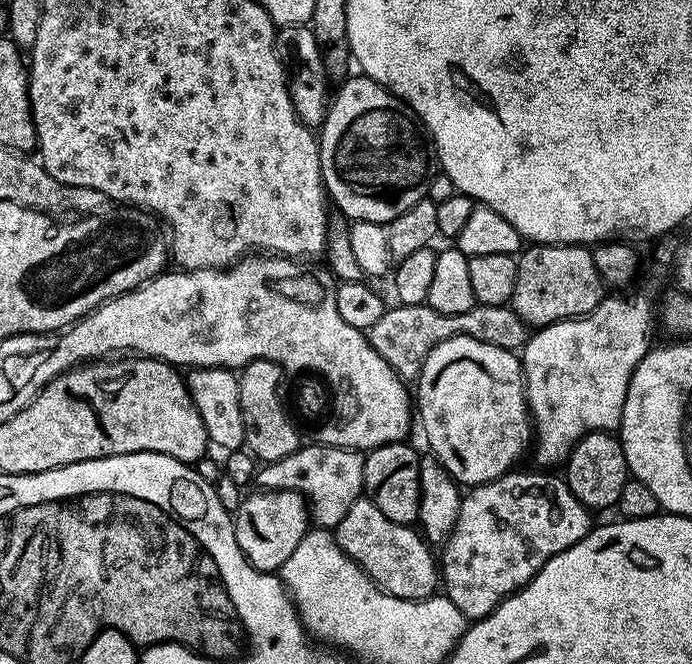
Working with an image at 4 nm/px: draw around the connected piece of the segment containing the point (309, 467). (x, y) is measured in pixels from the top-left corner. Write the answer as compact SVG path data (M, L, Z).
M308 442L286 458L265 463L255 473L254 480L269 492L300 492L307 501L311 523L318 528L334 530L364 492L364 457L363 451L354 448Z

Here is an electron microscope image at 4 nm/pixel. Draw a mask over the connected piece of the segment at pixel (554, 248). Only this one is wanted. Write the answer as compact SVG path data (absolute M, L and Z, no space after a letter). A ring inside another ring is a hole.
M533 243L519 253L516 261L516 281L510 307L525 325L543 326L585 316L600 305L605 295L606 285L601 280L587 247L578 244Z

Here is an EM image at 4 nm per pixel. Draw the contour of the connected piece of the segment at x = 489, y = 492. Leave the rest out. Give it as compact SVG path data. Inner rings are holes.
M509 470L491 484L478 484L463 493L456 524L448 533L448 539L443 541L444 553L438 556L438 576L442 581L443 595L472 622L489 616L506 597L519 592L535 578L538 570L542 570L546 561L577 544L588 535L594 524L588 517L591 516L589 509L568 488L567 479L547 476L544 470L516 471Z

